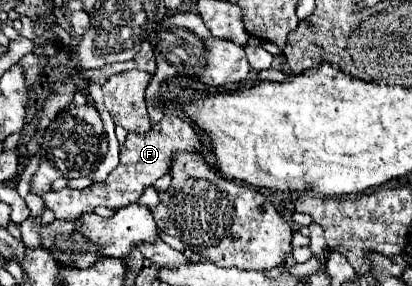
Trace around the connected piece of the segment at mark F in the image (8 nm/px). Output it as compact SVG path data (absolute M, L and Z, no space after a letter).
M165 114L163 120L155 122L147 134L139 134L139 132L129 132L127 140L123 144L121 150L121 160L119 166L109 174L109 178L101 184L93 184L85 190L69 190L63 188L59 192L47 192L43 194L45 206L51 208L55 212L55 216L61 220L77 220L81 214L85 212L93 212L97 206L105 206L105 208L123 208L129 206L133 202L139 202L139 198L143 196L145 188L151 188L155 184L155 180L159 180L161 176L169 174L171 170L171 158L179 152L189 152L189 154L201 154L203 144L201 144L201 136L193 130L193 126L175 116L175 114Z

